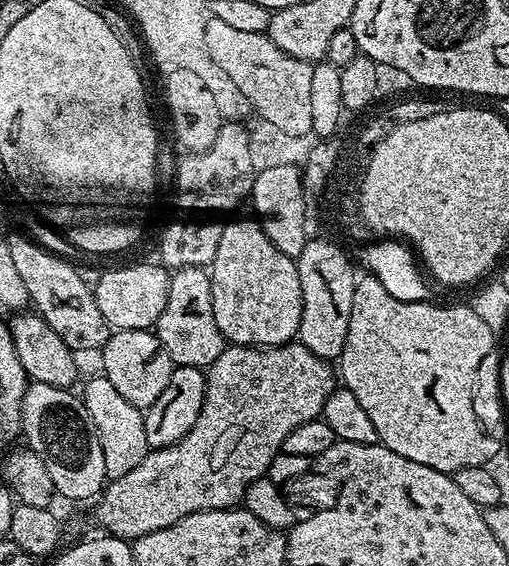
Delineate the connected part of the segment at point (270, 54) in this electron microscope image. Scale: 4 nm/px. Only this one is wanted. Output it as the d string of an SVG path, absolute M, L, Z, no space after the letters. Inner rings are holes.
M208 16L207 19L205 47L213 63L237 83L237 88L247 100L248 106L252 110L255 108L262 120L273 123L293 136L312 132L312 112L309 105L309 89L313 78L312 62L285 55L285 51L281 51L281 47L277 47L277 43L273 43L266 33L241 31L237 27L229 27L222 19L213 16Z

